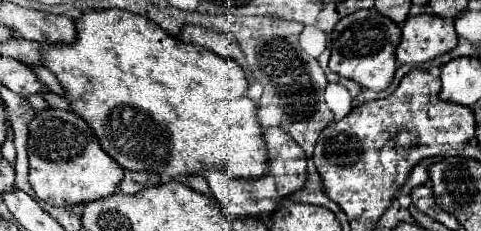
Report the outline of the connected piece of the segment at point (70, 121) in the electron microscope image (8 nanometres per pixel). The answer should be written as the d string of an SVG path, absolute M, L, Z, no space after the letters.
M47 109L35 115L35 119L29 125L29 141L27 141L27 149L29 149L29 183L35 191L35 195L45 201L51 203L55 207L61 207L63 203L69 205L81 205L81 203L89 203L89 201L97 201L97 199L105 199L109 195L113 195L119 187L119 183L123 181L123 169L119 167L117 161L113 161L99 145L93 129L73 111L61 111L61 109Z

